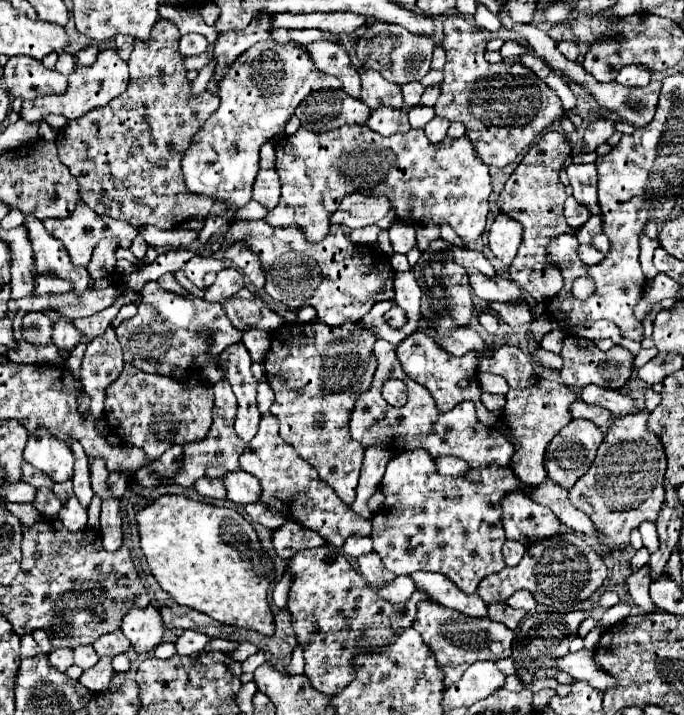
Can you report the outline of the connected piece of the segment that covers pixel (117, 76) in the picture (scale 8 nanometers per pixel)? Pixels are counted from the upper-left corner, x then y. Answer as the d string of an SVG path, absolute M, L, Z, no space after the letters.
M101 50L93 66L77 68L71 78L73 80L69 82L65 94L35 98L33 102L25 102L23 110L21 110L21 118L29 120L29 122L41 122L47 114L61 114L67 120L81 118L89 110L99 108L99 106L107 106L113 98L123 94L123 90L127 88L127 82L129 82L129 72L127 72L127 64L119 58L119 54L115 50Z

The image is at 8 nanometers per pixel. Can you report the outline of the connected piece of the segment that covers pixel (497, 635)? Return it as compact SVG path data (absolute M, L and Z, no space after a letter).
M421 602L415 618L415 630L423 636L427 646L433 650L437 662L445 670L445 686L453 686L459 682L461 674L479 660L501 660L509 658L513 644L517 640L513 630L507 626L499 626L499 622L491 622L489 618L467 618L457 610L447 610L437 602Z

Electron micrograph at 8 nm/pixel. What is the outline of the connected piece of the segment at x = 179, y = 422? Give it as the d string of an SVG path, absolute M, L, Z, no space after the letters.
M125 364L121 376L105 388L103 418L111 434L119 436L125 444L137 446L145 452L145 460L157 460L167 448L189 442L199 442L211 428L213 414L213 388L197 384L185 388L171 376L139 374L135 366Z

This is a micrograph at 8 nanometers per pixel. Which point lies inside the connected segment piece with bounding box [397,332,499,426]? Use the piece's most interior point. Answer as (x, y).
(451, 380)

